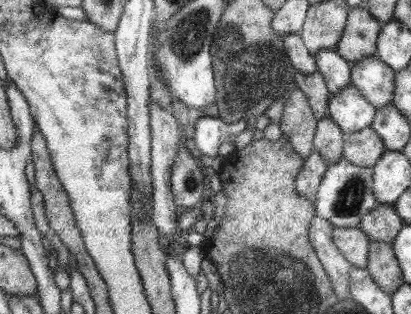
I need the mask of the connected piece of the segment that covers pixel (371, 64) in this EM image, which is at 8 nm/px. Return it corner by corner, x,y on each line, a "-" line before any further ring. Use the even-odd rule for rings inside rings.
376,54
354,63
352,81
360,93
377,109
388,106
395,96
395,74

